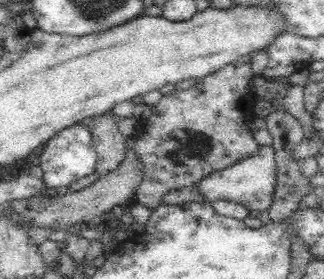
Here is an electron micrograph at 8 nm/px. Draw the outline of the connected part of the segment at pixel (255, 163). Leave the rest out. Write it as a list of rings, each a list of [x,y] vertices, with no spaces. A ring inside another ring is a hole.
[[[270,145],[260,146],[259,151],[251,157],[226,167],[224,170],[211,173],[208,177],[201,179],[199,183],[195,183],[193,188],[197,188],[201,192],[205,202],[215,203],[215,201],[227,200],[239,203],[250,211],[268,210],[272,205],[276,185],[274,153],[275,150]]]

